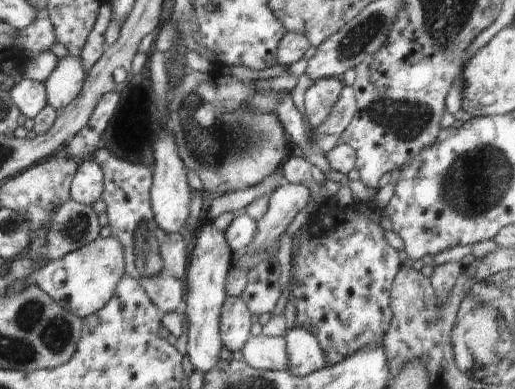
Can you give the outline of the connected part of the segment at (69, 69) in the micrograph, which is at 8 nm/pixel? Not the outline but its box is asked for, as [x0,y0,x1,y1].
[44,54,86,111]

